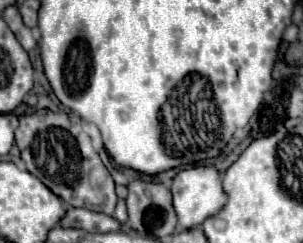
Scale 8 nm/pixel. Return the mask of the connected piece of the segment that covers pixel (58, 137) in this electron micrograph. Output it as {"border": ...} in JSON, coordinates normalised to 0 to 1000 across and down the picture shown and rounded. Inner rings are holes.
{"border":[[[172,457],[79,473],[66,481],[66,523],[53,539],[53,597],[73,621],[86,695],[211,835],[231,852],[310,852],[310,868],[370,885],[383,852],[376,745],[310,621],[264,498]]]}

